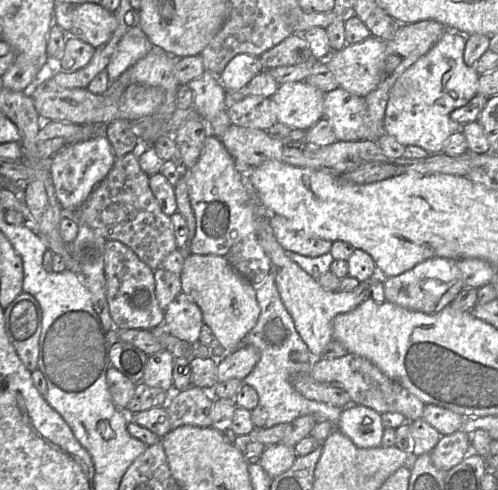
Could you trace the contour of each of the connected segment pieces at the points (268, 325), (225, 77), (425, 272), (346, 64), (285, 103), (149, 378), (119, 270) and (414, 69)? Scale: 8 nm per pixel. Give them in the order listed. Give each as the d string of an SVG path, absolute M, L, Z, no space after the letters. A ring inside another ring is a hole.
M273 269L268 273L263 283L256 287L256 299L260 308L260 315L256 325L246 334L241 345L252 345L260 352L260 359L253 370L245 377L243 384L251 386L258 394L259 404L269 414L264 428L270 428L278 424L289 424L301 416L310 415L318 422L330 421L337 427L342 409L322 402L309 400L297 392L291 384L291 377L297 373L309 373L315 360L306 343L297 332L294 321L285 308L275 282Z
M238 54L226 65L219 80L228 92L238 92L261 71L263 67L259 57Z
M434 258L416 265L413 269L398 276L388 277L384 280L384 299L411 311L425 314L436 314L448 306L464 288L459 285L458 269L444 264L446 261L453 263L450 259ZM450 287L453 288L443 296Z
M370 36L360 43L346 44L342 49L332 51L326 60L326 65L340 88L351 94L365 97L378 86L382 78L384 53L385 41Z
M305 81L287 82L281 84L271 98L275 109L277 122L290 127L292 130L299 129L307 132L324 116L324 97L324 92L309 85Z
M163 349L148 356L142 382L172 394L174 392L172 371L173 356Z
M107 240L104 270L107 302L114 327L117 330L150 330L163 324L164 310L160 308L156 298L154 270L140 260L132 249L120 241Z
M446 29L436 44L414 64L406 69L389 91L384 116L385 133L404 146L418 146L429 154L442 152L447 139L462 127L451 118L451 113L466 105L478 94L479 74L464 62L466 36Z

